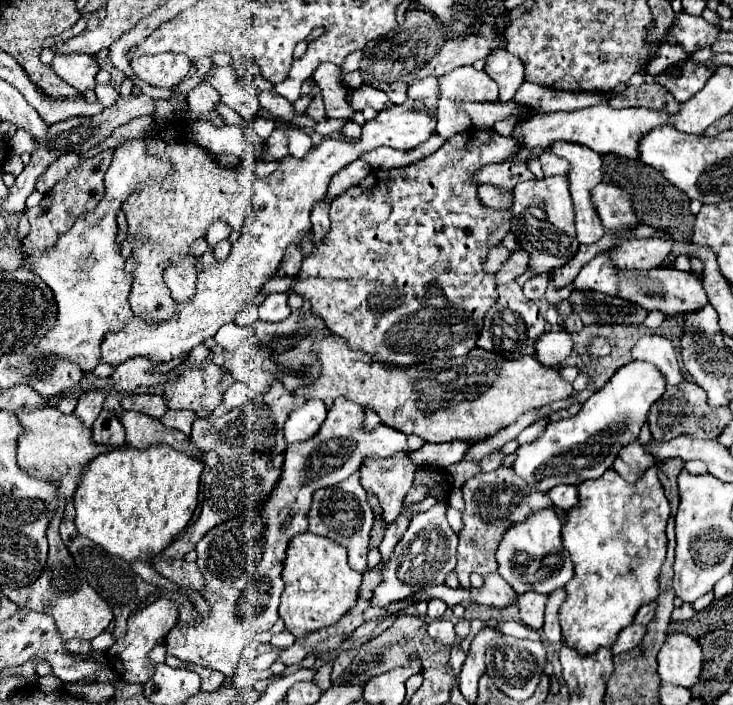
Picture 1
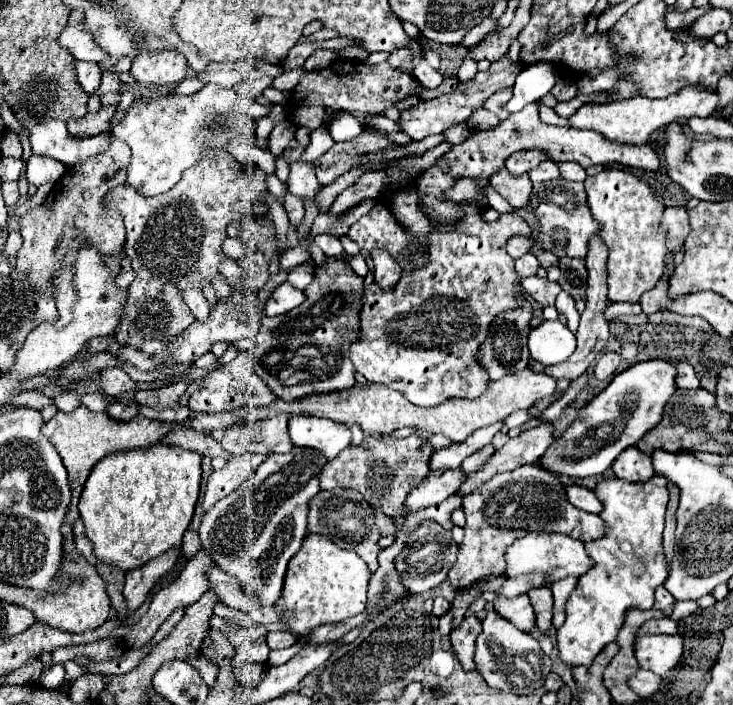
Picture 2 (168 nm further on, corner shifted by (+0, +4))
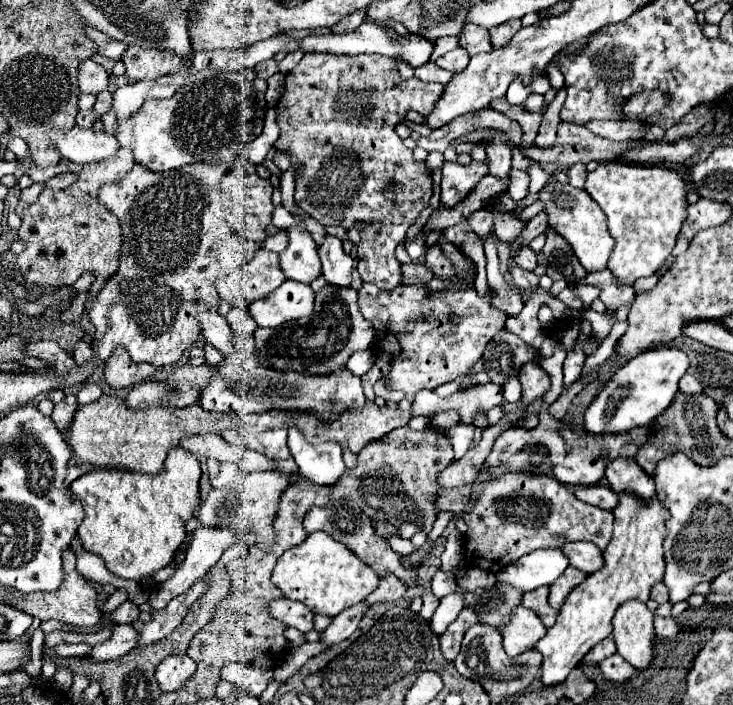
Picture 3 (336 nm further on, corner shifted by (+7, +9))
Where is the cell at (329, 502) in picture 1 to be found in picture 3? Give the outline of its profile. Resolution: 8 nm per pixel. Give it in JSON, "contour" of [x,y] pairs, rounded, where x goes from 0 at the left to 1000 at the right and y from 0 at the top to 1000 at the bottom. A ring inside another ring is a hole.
{"contour":[[[450,711],[450,713],[439,716],[439,719],[423,719],[423,725],[420,725],[417,733],[415,733],[415,750],[417,750],[417,756],[428,756],[428,753],[442,753],[442,756],[447,756],[447,759],[456,762],[458,767],[464,767],[464,770],[469,770],[472,776],[477,776],[477,782],[486,784],[502,804],[508,804],[510,810],[516,810],[516,816],[524,816],[527,810],[535,810],[535,813],[540,813],[548,824],[554,824],[557,833],[565,830],[568,810],[554,810],[554,807],[548,804],[548,799],[546,799],[548,790],[546,790],[540,782],[535,782],[535,776],[532,776],[521,762],[513,759],[510,745],[508,745],[508,736],[505,736],[497,725],[491,725],[491,719],[488,719],[486,713],[477,716],[477,713]]]}

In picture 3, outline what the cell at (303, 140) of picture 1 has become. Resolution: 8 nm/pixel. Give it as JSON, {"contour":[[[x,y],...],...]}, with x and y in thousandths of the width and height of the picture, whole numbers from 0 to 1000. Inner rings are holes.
{"contour":[[[401,305],[404,316],[393,325],[393,350],[390,356],[382,359],[382,382],[393,396],[404,396],[412,401],[426,401],[434,390],[437,390],[437,365],[431,362],[431,345],[426,339],[426,333],[417,325],[415,308],[412,305]]]}

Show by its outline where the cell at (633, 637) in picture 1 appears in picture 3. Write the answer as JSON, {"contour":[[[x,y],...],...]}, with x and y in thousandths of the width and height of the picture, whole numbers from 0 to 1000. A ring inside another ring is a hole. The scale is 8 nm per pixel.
{"contour":[[[895,872],[892,875],[892,892],[895,892],[895,901],[898,906],[917,906],[925,901],[925,887],[917,875],[900,875]]]}

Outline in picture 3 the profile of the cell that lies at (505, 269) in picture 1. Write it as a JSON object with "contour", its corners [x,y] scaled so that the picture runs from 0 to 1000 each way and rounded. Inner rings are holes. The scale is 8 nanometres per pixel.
{"contour":[[[715,350],[709,353],[704,362],[701,362],[701,376],[709,379],[709,382],[718,382],[718,384],[729,384],[729,379],[734,376],[731,373],[731,359],[723,353],[723,350]]]}

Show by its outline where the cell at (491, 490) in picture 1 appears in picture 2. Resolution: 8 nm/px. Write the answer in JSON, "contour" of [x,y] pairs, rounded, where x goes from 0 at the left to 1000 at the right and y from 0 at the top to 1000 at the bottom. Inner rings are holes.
{"contour":[[[716,658],[673,675],[653,695],[632,706],[632,726],[637,735],[634,766],[626,774],[623,797],[613,811],[613,826],[621,837],[640,834],[662,817],[686,817],[692,806],[689,783],[708,760],[716,760],[716,755],[760,755],[793,769],[817,766],[828,755],[820,732],[776,715],[768,684],[735,658]]]}

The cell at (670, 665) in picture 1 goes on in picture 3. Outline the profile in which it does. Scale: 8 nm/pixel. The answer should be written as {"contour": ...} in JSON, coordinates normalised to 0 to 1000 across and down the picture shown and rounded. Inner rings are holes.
{"contour":[[[851,855],[851,858],[843,861],[843,867],[835,878],[835,887],[838,887],[835,901],[838,901],[838,909],[840,909],[840,918],[843,918],[846,929],[873,952],[887,946],[887,940],[892,935],[895,895],[892,895],[889,878],[892,878],[892,870],[879,855]]]}

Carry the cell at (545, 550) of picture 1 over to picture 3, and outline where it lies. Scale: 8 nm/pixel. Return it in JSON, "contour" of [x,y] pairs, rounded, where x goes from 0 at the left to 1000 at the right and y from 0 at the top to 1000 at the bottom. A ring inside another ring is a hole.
{"contour":[[[772,767],[764,773],[778,801],[789,804],[794,813],[808,813],[821,804],[821,782],[802,767]]]}

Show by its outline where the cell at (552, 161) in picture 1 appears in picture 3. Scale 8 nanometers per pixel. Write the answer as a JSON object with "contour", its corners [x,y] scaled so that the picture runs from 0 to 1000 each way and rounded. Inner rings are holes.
{"contour":[[[786,231],[780,237],[775,237],[772,243],[775,248],[775,257],[780,265],[789,265],[789,268],[797,268],[797,248],[799,248],[799,237],[794,231]]]}

